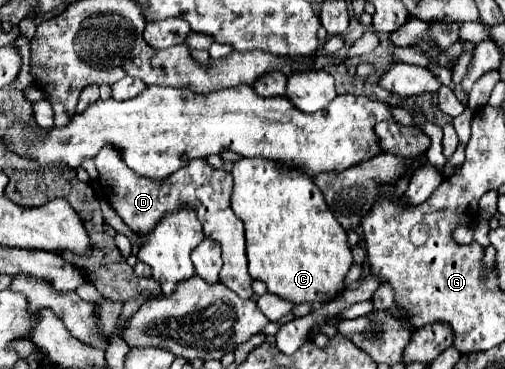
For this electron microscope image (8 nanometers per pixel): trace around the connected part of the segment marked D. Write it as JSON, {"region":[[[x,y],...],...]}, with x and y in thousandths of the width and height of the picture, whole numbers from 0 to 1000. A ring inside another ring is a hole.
{"region":[[[226,393],[202,398],[202,409],[186,425],[186,436],[194,458],[194,496],[202,507],[202,528],[246,593],[246,604],[273,637],[297,626],[297,615],[305,615],[305,604],[313,604],[321,583],[349,572],[360,556],[380,561],[392,577],[392,599],[404,615],[404,637],[440,664],[444,718],[436,734],[436,762],[448,767],[448,778],[455,778],[463,794],[479,799],[479,810],[499,805],[499,778],[495,778],[499,751],[487,718],[483,604],[479,593],[467,588],[467,577],[455,561],[459,501],[463,501],[459,469],[448,469],[444,458],[424,458],[404,425],[396,425],[329,485],[289,485],[257,463],[257,453],[250,453],[242,415]]]}

